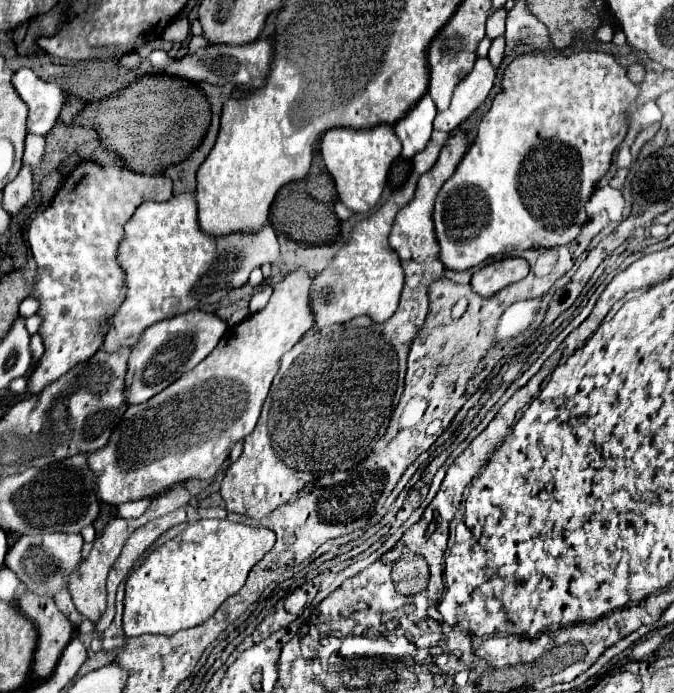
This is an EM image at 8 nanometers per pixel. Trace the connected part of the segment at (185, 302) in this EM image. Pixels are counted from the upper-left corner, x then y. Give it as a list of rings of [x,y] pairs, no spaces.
[[[177,194],[167,202],[151,202],[151,200],[143,202],[131,216],[131,220],[125,224],[125,236],[117,250],[117,262],[127,278],[127,294],[109,322],[109,330],[103,336],[101,350],[117,352],[125,346],[133,348],[139,342],[141,332],[151,324],[189,312],[203,304],[219,302],[229,290],[243,286],[253,268],[277,260],[279,260],[279,242],[271,226],[265,226],[261,232],[253,236],[229,234],[225,238],[213,238],[203,234],[197,224],[197,202],[193,194]]]

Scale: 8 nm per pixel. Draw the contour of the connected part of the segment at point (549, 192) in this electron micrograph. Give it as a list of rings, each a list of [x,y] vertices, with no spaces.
[[[585,50],[585,52],[571,54],[571,56],[549,56],[549,54],[543,54],[543,52],[517,56],[503,72],[501,92],[493,98],[491,108],[483,116],[483,120],[479,124],[479,130],[477,130],[475,142],[471,144],[471,148],[467,150],[467,154],[459,162],[455,174],[439,190],[439,196],[437,196],[437,202],[435,202],[433,222],[435,222],[437,240],[439,240],[439,246],[441,246],[439,258],[441,258],[443,266],[449,268],[449,270],[467,270],[467,268],[483,264],[487,258],[493,258],[493,256],[499,256],[499,254],[505,254],[505,252],[527,250],[527,248],[553,248],[553,246],[569,244],[571,240],[575,240],[579,236],[583,224],[587,222],[585,202],[591,198],[597,182],[607,174],[607,170],[611,166],[613,152],[623,142],[623,138],[627,134],[627,128],[629,128],[627,110],[629,110],[629,106],[635,104],[637,96],[639,96],[639,86],[633,84],[627,78],[625,68],[611,54]]]

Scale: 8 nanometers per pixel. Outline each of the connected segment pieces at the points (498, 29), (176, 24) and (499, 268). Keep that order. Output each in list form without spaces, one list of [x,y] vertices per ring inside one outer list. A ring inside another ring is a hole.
[[[499,8],[487,18],[487,34],[491,40],[505,34],[505,16],[507,16],[507,10]]]
[[[187,17],[174,20],[165,28],[161,38],[170,42],[183,42],[190,34],[190,23]]]
[[[503,258],[491,264],[485,264],[471,278],[471,288],[483,296],[495,296],[497,290],[507,288],[513,282],[523,280],[529,274],[529,264],[523,258]]]

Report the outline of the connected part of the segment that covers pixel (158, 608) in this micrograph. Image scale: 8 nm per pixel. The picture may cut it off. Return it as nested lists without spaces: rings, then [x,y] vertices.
[[[199,520],[189,524],[179,536],[153,550],[143,564],[127,578],[123,630],[127,636],[141,634],[175,634],[183,628],[199,626],[215,614],[215,610],[233,594],[241,590],[249,570],[273,548],[275,532],[267,528],[253,528],[229,520]]]

